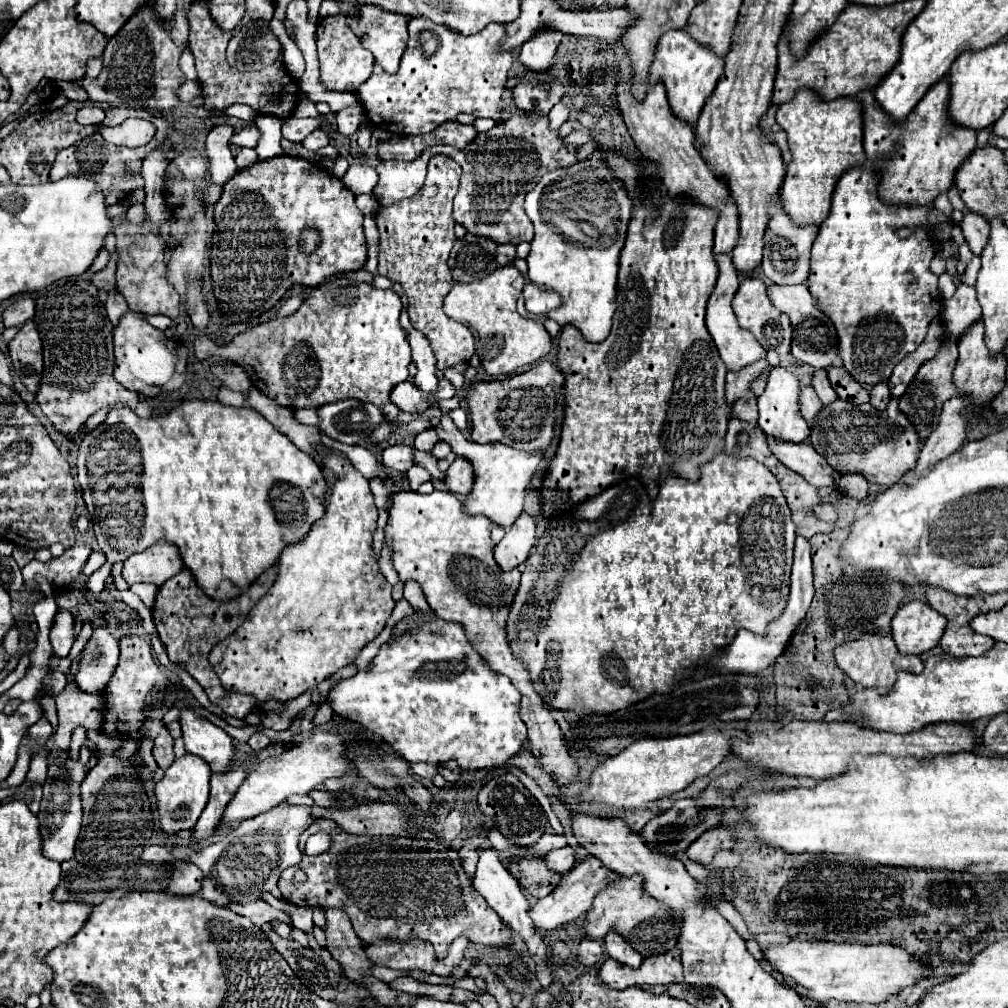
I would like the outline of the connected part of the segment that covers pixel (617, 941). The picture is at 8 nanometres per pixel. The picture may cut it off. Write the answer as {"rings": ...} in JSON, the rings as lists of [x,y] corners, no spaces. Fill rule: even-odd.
{"rings":[[[608,933],[608,937],[604,937],[604,943],[606,943],[606,949],[610,953],[612,959],[628,965],[628,967],[640,967],[642,963],[642,957],[640,953],[636,953],[626,941],[624,937],[620,937],[620,933]]]}

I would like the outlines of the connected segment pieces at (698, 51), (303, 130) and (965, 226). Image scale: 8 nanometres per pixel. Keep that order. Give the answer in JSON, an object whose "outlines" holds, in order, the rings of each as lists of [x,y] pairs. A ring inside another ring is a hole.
{"outlines":[[[[678,29],[678,31],[668,31],[660,37],[648,81],[664,83],[670,109],[676,111],[676,115],[682,121],[696,123],[708,95],[714,91],[722,75],[722,69],[724,69],[724,59],[720,55],[698,45],[686,31]]],[[[288,117],[282,121],[282,137],[288,139],[290,143],[302,143],[320,125],[322,125],[322,117],[308,117],[308,119]]],[[[968,211],[964,215],[960,227],[962,227],[964,239],[966,239],[968,247],[970,247],[970,251],[974,255],[980,255],[982,249],[984,249],[984,245],[988,243],[988,221],[984,217]]]]}

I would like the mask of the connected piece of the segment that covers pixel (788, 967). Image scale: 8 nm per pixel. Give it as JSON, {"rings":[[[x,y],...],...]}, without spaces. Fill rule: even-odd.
{"rings":[[[788,941],[786,945],[770,945],[764,949],[764,955],[770,965],[782,971],[786,983],[800,995],[814,999],[818,1003],[826,1003],[830,999],[848,1001],[848,1003],[882,1003],[896,995],[900,989],[914,985],[918,979],[926,979],[930,975],[930,967],[924,961],[912,959],[906,949],[894,945],[858,945],[858,943],[810,943],[810,941]]]}

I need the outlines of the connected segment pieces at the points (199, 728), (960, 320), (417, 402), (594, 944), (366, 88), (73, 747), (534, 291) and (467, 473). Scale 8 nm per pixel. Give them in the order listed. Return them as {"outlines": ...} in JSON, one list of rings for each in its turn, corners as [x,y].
{"outlines":[[[[182,707],[180,725],[188,753],[202,757],[212,773],[224,773],[224,769],[230,769],[234,761],[234,745],[224,729],[196,715],[190,707]]],[[[962,283],[954,297],[944,303],[940,317],[952,337],[960,339],[960,333],[966,333],[982,317],[982,309],[976,301],[976,289]]],[[[404,381],[404,383],[398,383],[394,387],[394,391],[390,393],[390,399],[392,399],[392,403],[396,403],[406,413],[422,413],[438,397],[428,397],[428,393],[416,389],[416,385],[412,381]]],[[[582,939],[582,941],[580,941],[580,945],[578,945],[576,955],[578,955],[578,961],[580,961],[582,965],[592,967],[592,965],[600,963],[600,959],[602,959],[602,947],[600,947],[600,943],[598,943],[598,941]]],[[[414,17],[414,19],[408,19],[408,33],[410,37],[408,37],[408,45],[402,56],[398,73],[396,75],[390,75],[384,71],[374,73],[356,91],[374,127],[388,133],[398,133],[398,135],[422,135],[422,133],[434,131],[444,121],[456,119],[456,115],[460,113],[468,113],[474,117],[490,117],[494,121],[500,121],[502,93],[508,79],[506,73],[514,63],[512,53],[502,53],[498,49],[498,43],[504,37],[504,25],[496,23],[476,35],[462,37],[460,33],[452,33],[446,27],[440,27],[426,17]]],[[[78,727],[74,730],[70,741],[69,757],[73,760],[79,759],[79,752],[84,741],[87,739],[86,730],[83,727]]],[[[528,283],[522,291],[524,295],[524,305],[530,313],[534,315],[546,315],[550,309],[558,307],[560,305],[560,297],[558,293],[550,293],[550,291],[544,291],[532,283]]],[[[456,457],[456,461],[450,465],[450,469],[446,471],[446,477],[444,477],[444,483],[446,483],[446,489],[450,493],[458,493],[458,495],[468,495],[470,489],[472,489],[472,465],[462,459],[462,457]]]]}

